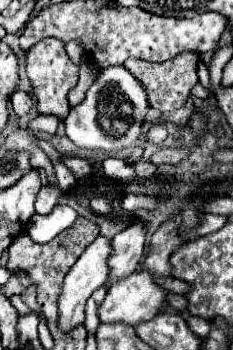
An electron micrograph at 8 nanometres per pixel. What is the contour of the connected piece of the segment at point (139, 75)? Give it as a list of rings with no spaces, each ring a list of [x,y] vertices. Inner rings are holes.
[[[181,53],[181,55],[177,55],[165,63],[147,63],[147,61],[129,58],[123,65],[143,85],[149,107],[153,107],[161,113],[171,113],[171,111],[177,111],[179,107],[183,107],[191,89],[197,85],[197,63],[199,63],[197,53]]]

